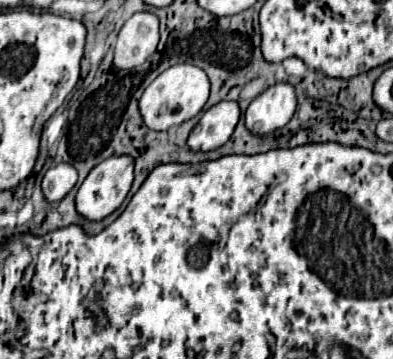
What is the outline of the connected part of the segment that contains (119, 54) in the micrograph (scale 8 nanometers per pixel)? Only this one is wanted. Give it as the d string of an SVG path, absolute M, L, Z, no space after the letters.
M151 12L133 14L117 34L113 64L119 70L131 70L143 64L157 48L159 20Z

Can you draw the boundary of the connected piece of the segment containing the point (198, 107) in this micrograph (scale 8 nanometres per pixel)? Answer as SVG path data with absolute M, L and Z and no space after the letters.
M175 64L175 66L167 68L165 72L161 72L145 88L145 92L139 100L139 112L141 112L147 128L161 132L161 130L169 130L173 126L183 124L185 120L191 120L193 116L197 116L203 110L207 98L209 98L209 78L205 76L205 72L193 64Z

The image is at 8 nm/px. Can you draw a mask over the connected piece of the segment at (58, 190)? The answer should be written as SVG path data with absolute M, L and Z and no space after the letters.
M57 164L43 176L41 190L47 202L61 202L77 182L77 170L71 164Z

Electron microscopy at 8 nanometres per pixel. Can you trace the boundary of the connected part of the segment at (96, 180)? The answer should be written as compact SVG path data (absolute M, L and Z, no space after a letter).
M111 156L103 160L77 190L77 212L91 222L103 220L123 204L131 184L133 160L129 160L129 156Z

